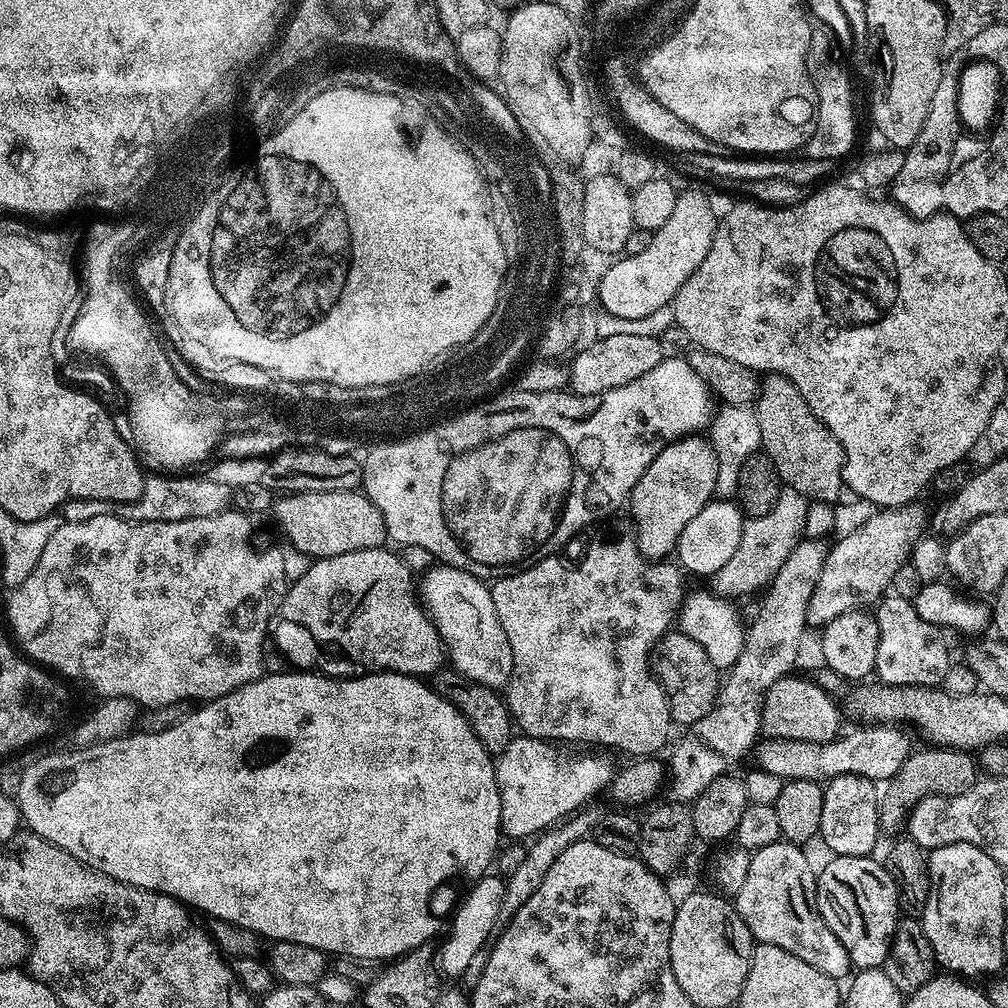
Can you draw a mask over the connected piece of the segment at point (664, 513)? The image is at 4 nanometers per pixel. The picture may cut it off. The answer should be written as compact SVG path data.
M689 434L681 436L679 440L665 443L663 450L646 466L646 474L638 478L630 497L630 509L632 516L636 519L636 528L640 531L638 543L640 552L651 560L663 561L671 557L677 551L679 535L683 528L703 507L712 502L717 495L716 483L718 482L718 454L711 439L700 434Z

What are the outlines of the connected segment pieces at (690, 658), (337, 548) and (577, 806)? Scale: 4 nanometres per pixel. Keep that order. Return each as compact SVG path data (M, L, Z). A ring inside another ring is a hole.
M676 630L670 632L662 641L664 655L656 665L657 679L668 695L668 705L673 721L677 725L691 726L698 718L706 718L716 705L716 695L720 691L720 670L707 657L706 650L688 635Z
M363 491L289 492L272 505L271 515L284 531L287 543L302 554L319 558L379 548L388 540L388 527L374 502Z
M523 734L515 735L503 752L499 753L496 763L496 781L498 782L500 801L502 802L503 810L503 822L501 827L508 830L508 828L516 828L517 837L525 837L525 832L530 834L529 836L538 834L543 830L553 826L554 824L560 822L562 819L574 814L579 811L581 808L585 807L589 802L595 801L592 800L600 791L607 789L612 783L612 777L614 775L614 769L612 769L612 764L604 756L595 756L595 751L592 750L583 750L568 744L556 745L553 741L548 741L544 739L534 738L533 736L526 736Z

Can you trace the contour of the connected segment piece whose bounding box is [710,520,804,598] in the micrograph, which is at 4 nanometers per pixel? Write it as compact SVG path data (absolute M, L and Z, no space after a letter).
M745 520L737 552L711 577L711 587L729 598L736 598L739 592L759 593L767 589L774 574L778 574L782 562L790 558L794 546L801 539L803 529L803 524L750 524Z

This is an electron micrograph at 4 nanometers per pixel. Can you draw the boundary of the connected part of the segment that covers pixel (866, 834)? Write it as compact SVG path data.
M842 774L823 785L819 839L837 856L872 856L880 836L880 792L877 781L858 774Z

